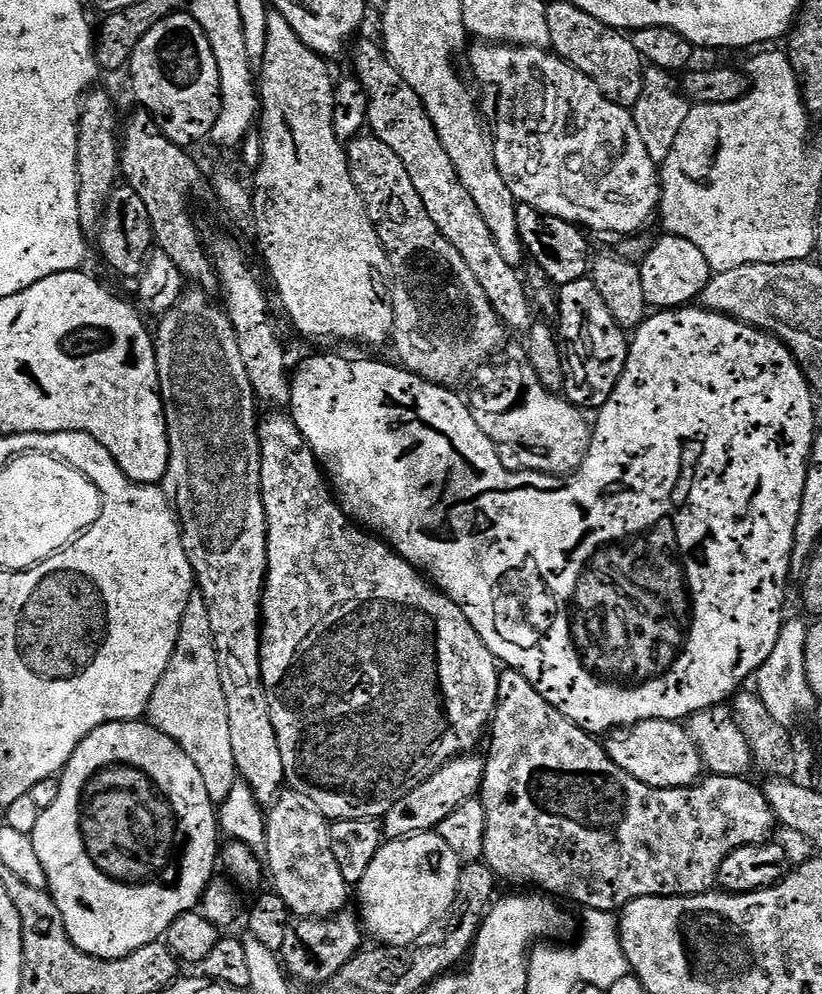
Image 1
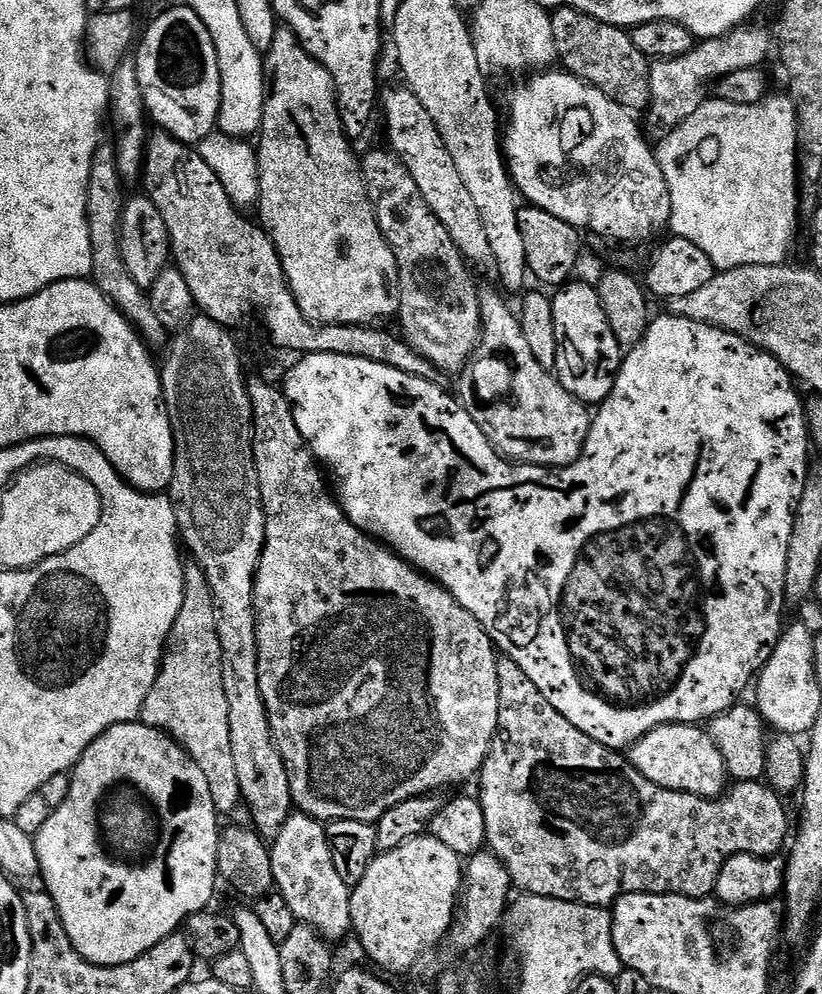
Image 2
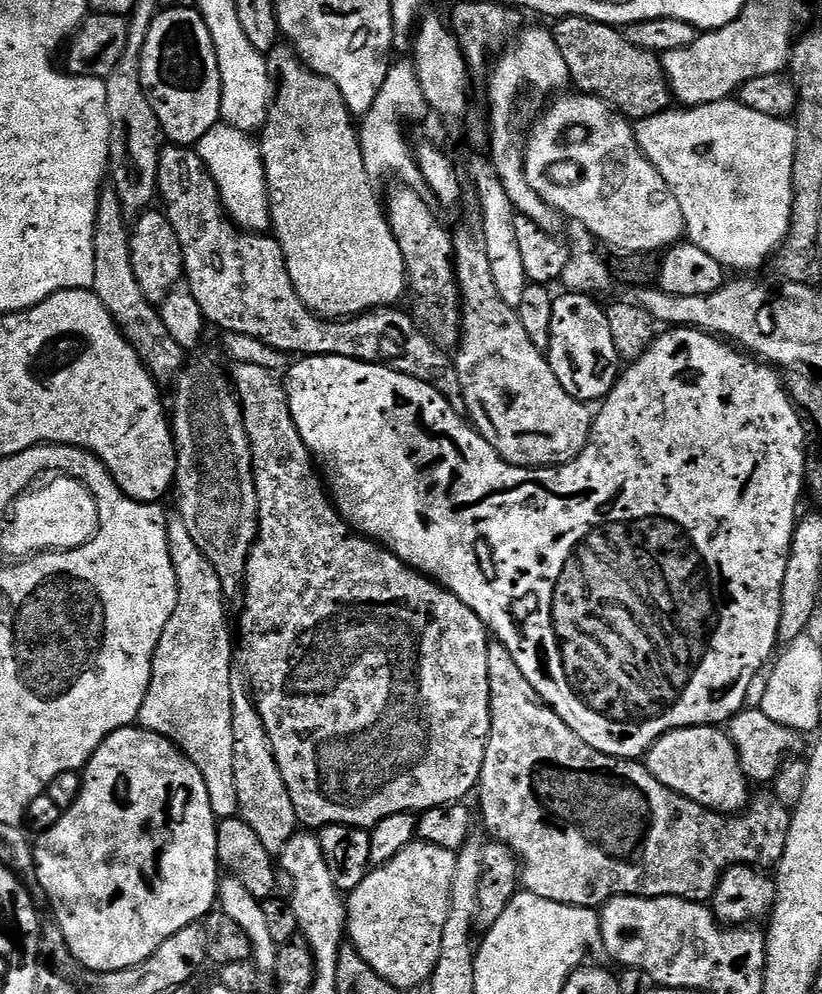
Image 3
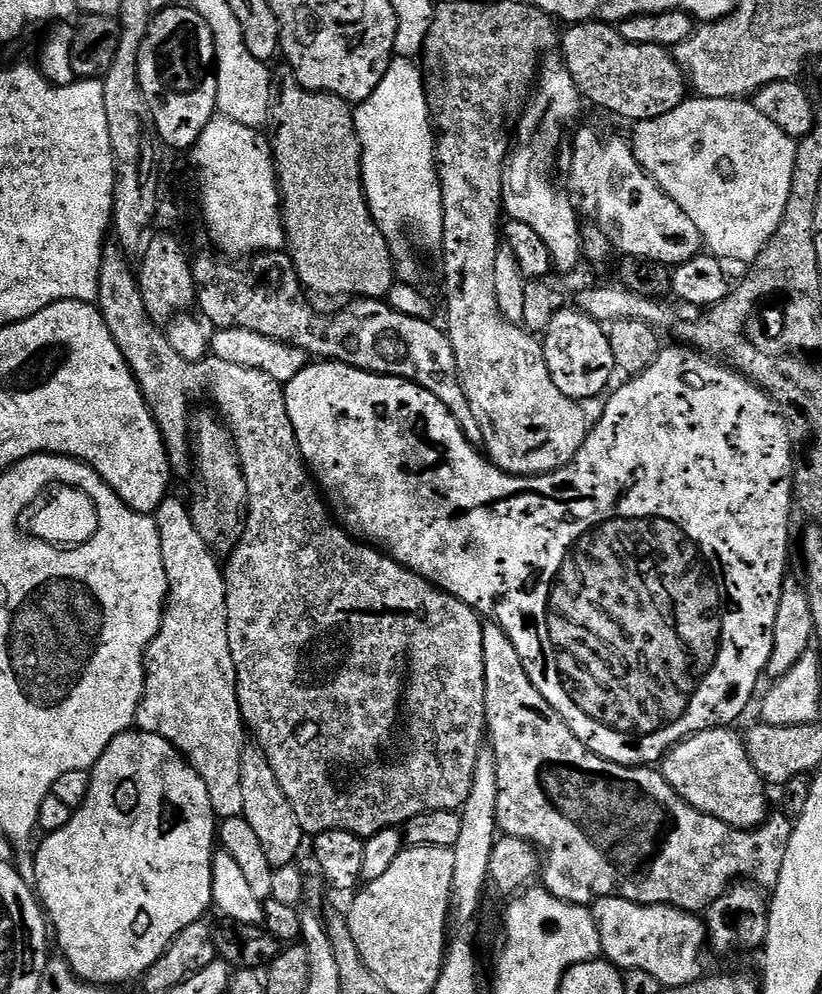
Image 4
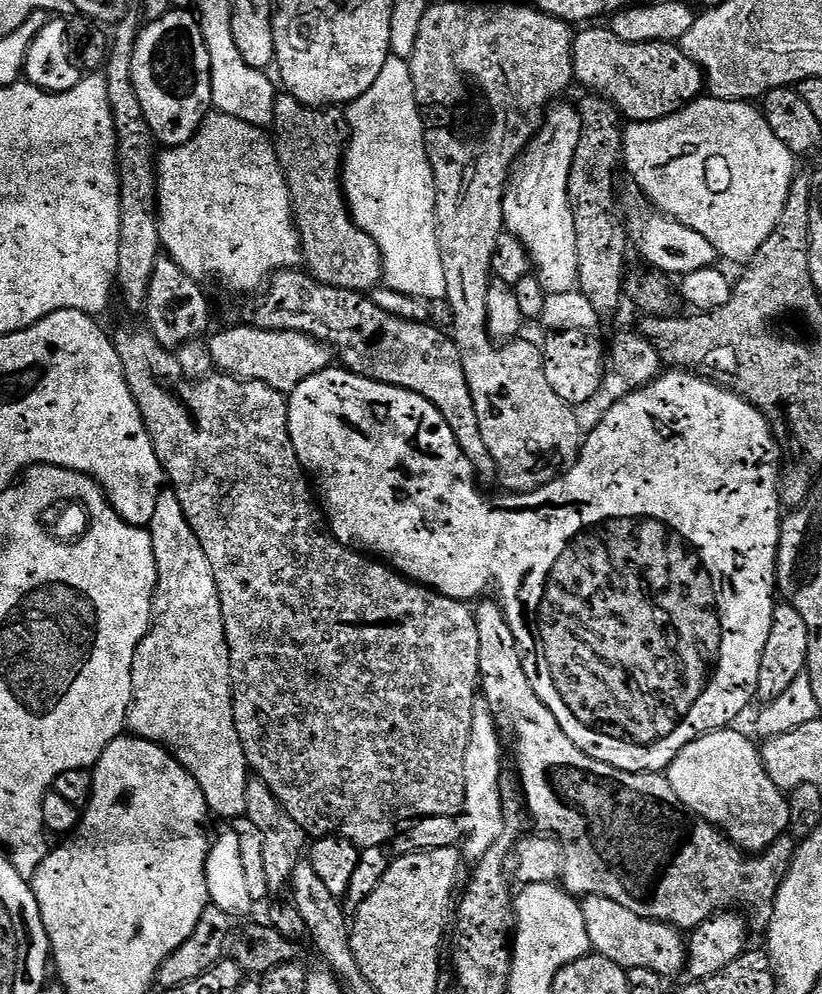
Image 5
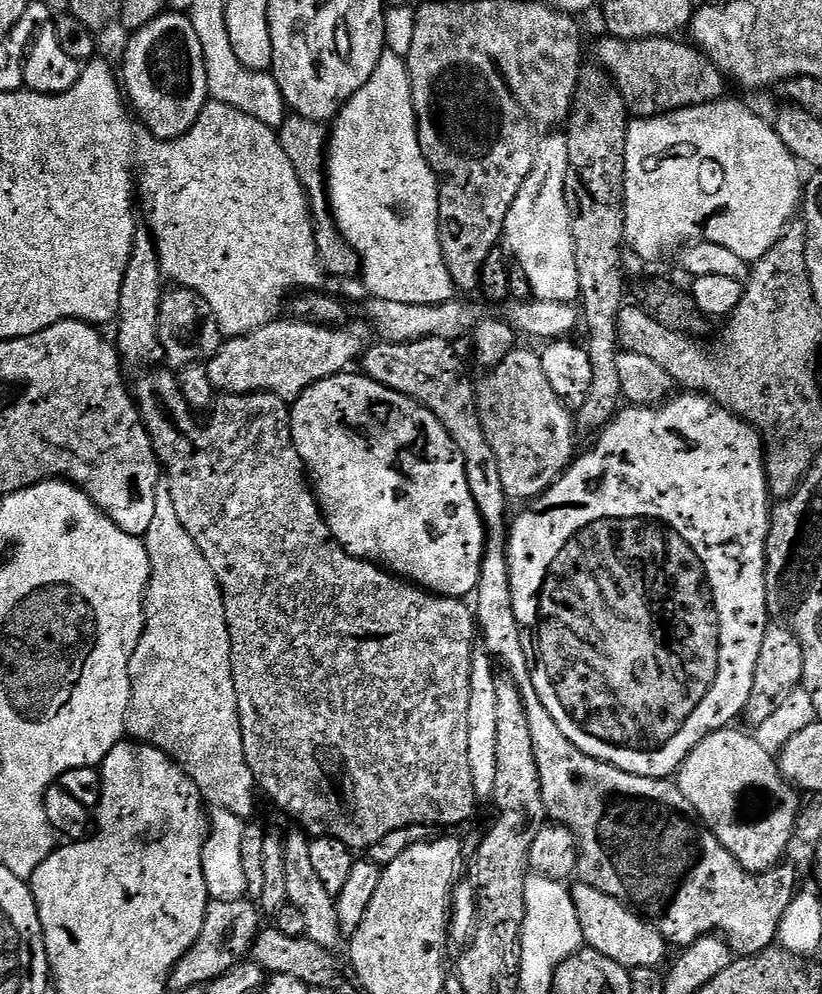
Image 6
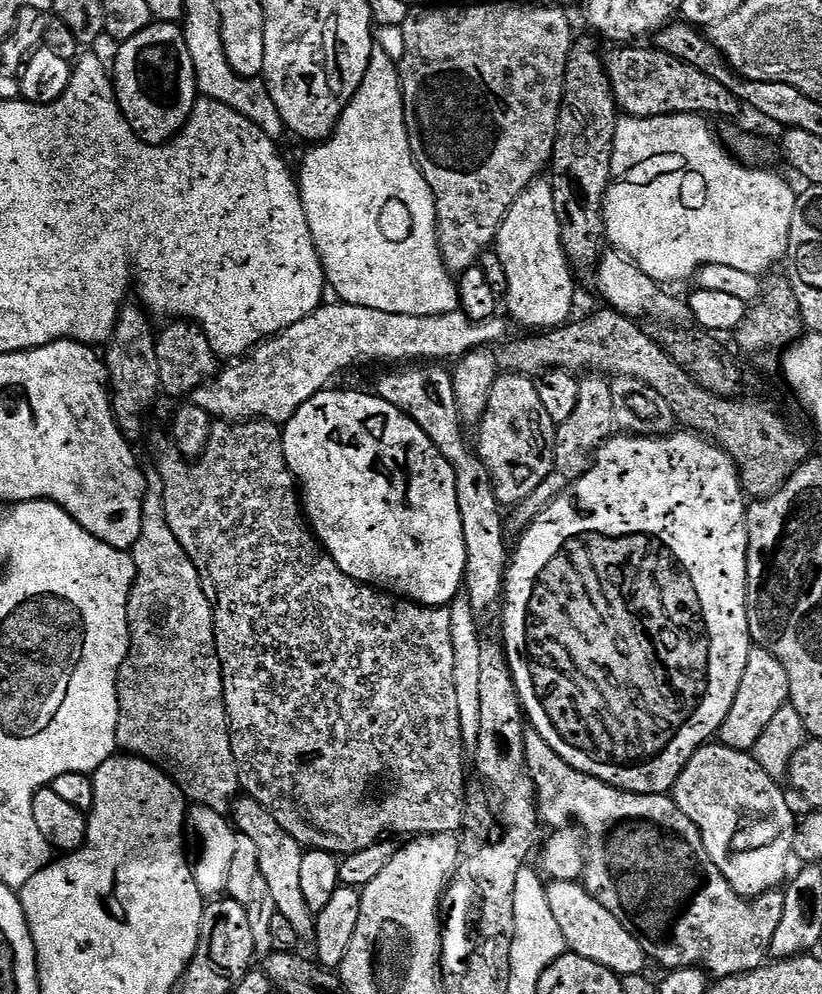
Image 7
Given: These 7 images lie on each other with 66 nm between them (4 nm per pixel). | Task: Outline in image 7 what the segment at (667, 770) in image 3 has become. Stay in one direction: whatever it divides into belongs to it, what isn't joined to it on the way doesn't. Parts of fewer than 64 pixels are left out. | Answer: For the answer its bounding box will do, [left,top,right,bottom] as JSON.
[674,742,798,890]

